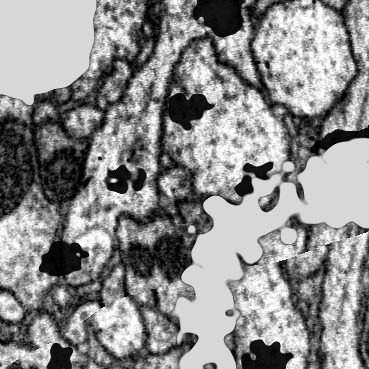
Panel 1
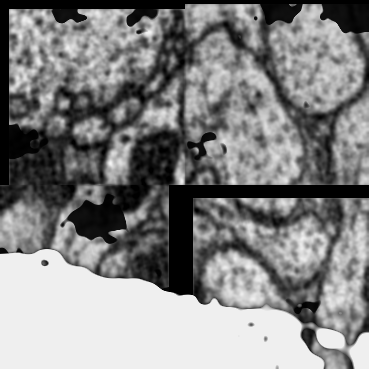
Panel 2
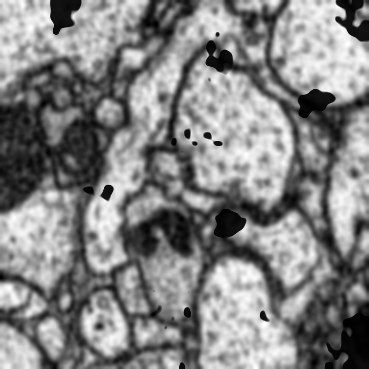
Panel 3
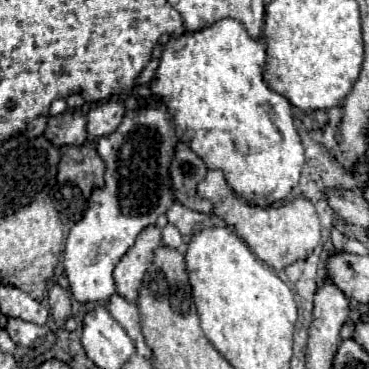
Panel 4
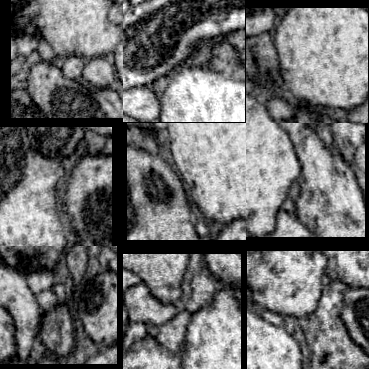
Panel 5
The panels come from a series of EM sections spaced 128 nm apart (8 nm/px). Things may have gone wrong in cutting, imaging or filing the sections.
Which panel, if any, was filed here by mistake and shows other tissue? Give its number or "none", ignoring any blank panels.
none

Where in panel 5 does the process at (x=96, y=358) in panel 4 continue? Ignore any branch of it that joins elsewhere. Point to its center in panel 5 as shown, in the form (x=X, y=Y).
(x=102, y=307)

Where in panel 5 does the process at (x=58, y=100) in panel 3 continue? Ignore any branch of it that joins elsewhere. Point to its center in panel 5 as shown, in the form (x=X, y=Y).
(x=73, y=68)

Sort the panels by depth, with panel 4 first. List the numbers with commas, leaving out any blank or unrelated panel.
4, 2, 1, 3, 5

